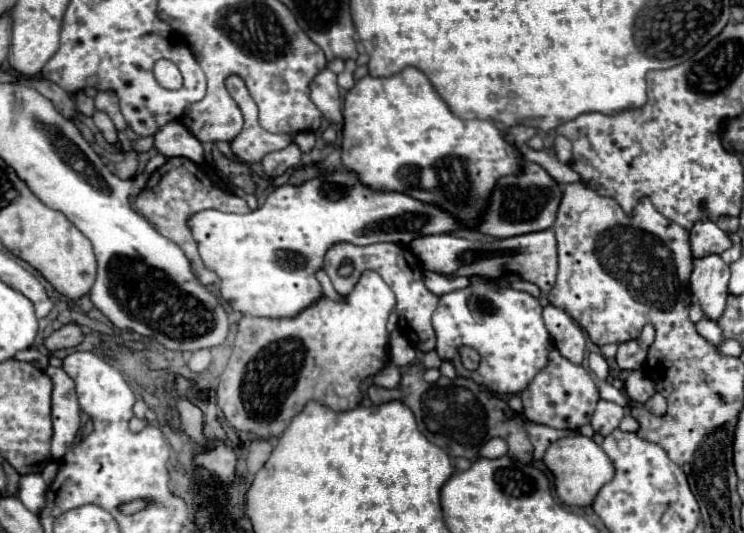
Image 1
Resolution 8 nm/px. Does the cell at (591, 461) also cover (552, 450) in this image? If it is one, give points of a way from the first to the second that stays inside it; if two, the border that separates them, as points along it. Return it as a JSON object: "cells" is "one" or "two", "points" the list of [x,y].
{"cells":"one","points":[[564,467]]}

